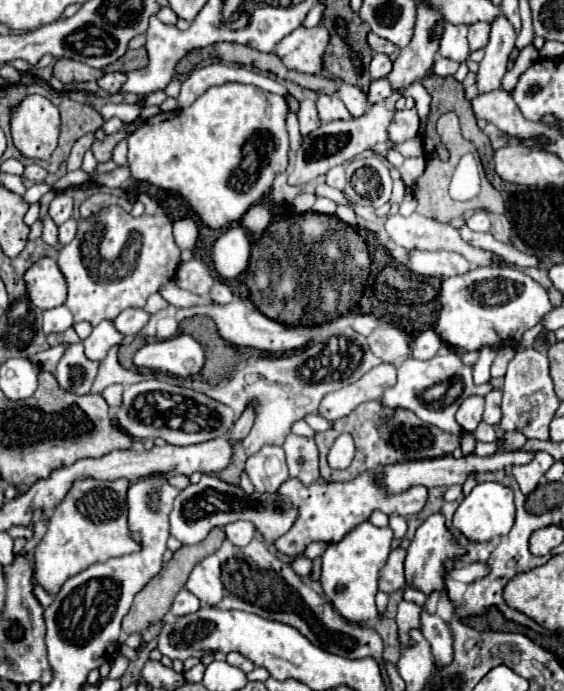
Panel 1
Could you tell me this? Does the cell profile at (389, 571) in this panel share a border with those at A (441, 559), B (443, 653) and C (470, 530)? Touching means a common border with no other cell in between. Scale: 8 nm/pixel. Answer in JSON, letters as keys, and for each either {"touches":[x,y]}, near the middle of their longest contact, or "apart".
{"A":{"touches":[403,568]},"B":"apart","C":"apart"}

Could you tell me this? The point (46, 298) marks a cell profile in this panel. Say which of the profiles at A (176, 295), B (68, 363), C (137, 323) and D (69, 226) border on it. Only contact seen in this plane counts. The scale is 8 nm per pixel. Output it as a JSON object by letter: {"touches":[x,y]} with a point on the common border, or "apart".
{"A":"apart","B":"apart","C":"apart","D":"apart"}

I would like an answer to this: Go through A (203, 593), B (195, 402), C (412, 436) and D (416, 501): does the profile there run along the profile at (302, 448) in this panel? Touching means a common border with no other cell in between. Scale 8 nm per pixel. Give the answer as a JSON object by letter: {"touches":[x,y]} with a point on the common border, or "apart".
{"A":"apart","B":"apart","C":{"touches":[318,457]},"D":{"touches":[304,482]}}

